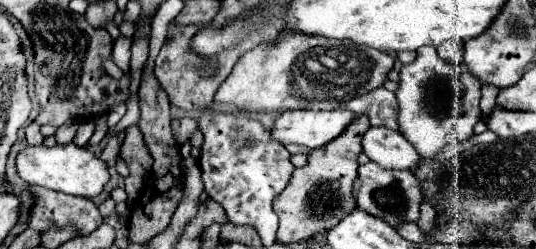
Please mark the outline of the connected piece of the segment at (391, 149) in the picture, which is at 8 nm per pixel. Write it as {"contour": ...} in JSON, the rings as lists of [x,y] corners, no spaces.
{"contour":[[[368,128],[362,146],[372,162],[388,170],[416,170],[424,162],[414,146],[400,132],[390,128]]]}

